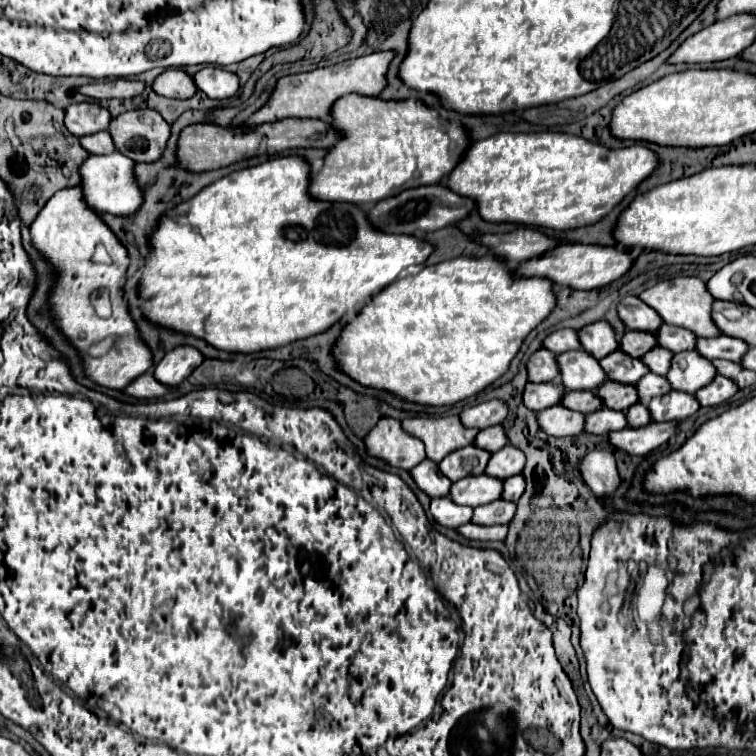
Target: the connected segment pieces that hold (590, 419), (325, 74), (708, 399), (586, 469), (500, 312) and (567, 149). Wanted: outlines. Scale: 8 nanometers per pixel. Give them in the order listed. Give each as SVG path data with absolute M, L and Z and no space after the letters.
M602 407L600 411L588 413L584 421L584 431L592 435L608 435L612 431L620 431L626 427L624 413L622 411L612 411Z
M380 51L380 53L370 53L364 57L358 57L358 59L348 59L338 65L332 65L332 67L314 69L310 73L280 77L276 81L276 89L270 95L270 99L266 101L266 105L260 107L256 113L252 113L244 125L256 127L256 125L262 125L268 121L280 121L280 119L288 119L288 117L292 117L292 119L312 119L314 117L314 119L328 121L330 107L338 97L348 95L348 93L376 97L386 87L384 75L388 71L390 61L392 61L392 53Z
M716 375L712 379L712 383L708 383L706 387L702 387L700 391L696 391L694 397L700 403L700 407L712 407L712 405L724 403L736 391L738 391L738 387L730 379L722 379L722 375Z
M590 451L580 461L580 473L586 485L598 495L608 495L620 485L616 459L610 451Z
M486 255L486 257L480 257L480 259L472 259L472 257L458 257L458 259L450 259L450 261L444 261L444 263L438 263L438 265L430 265L430 267L424 267L420 273L416 275L408 275L404 279L398 279L394 283L390 283L388 287L384 287L384 291L376 293L364 307L362 311L350 319L342 333L338 335L336 343L332 345L330 353L338 365L338 369L342 373L346 373L350 379L358 381L360 385L364 387L370 387L370 389L380 389L380 391L388 391L388 393L394 393L398 399L404 399L404 401L410 401L410 403L420 403L420 405L428 405L428 407L442 407L442 405L454 405L462 399L468 399L476 393L480 393L484 387L488 387L492 381L496 381L498 377L502 377L508 367L510 367L510 361L514 359L514 355L518 353L522 341L526 339L526 335L536 327L540 325L548 315L550 311L554 309L554 285L552 281L546 281L546 279L540 279L540 277L532 277L532 279L516 279L512 269L508 269L502 259L494 257L494 255Z
M498 133L472 143L468 151L464 151L456 169L452 169L446 177L444 187L472 199L478 215L488 223L516 223L534 229L544 227L552 231L568 231L592 225L608 215L622 201L622 197L626 197L654 171L656 165L658 161L654 151L638 143L610 151L598 143L566 133Z

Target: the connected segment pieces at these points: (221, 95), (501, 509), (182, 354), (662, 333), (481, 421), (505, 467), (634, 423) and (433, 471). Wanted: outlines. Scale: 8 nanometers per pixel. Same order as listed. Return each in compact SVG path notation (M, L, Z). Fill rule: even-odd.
M204 67L194 75L196 87L206 93L210 99L226 99L236 95L238 77L222 67Z
M496 499L488 505L480 505L474 509L472 523L476 525L508 525L512 515L516 513L516 503L504 503Z
M176 347L170 353L166 353L162 357L162 361L156 365L154 379L162 385L178 387L202 361L204 361L204 357L200 351Z
M664 323L656 331L656 345L664 347L672 353L694 349L694 343L696 343L696 337L690 331L684 331L682 327L672 327L672 325Z
M492 399L492 401L464 409L460 413L460 423L464 427L472 427L472 429L486 429L492 425L500 425L504 421L506 413L508 413L508 407L504 407L504 403Z
M502 447L500 451L492 453L492 459L488 461L484 475L490 475L494 479L508 479L512 475L520 475L524 467L524 453L516 447Z
M636 403L626 411L626 421L628 421L628 427L644 427L652 419L648 415L648 409L642 403Z
M424 459L420 465L416 465L410 475L418 489L424 491L428 497L446 497L452 485L450 479L444 479L444 475L440 475L438 465L430 459Z

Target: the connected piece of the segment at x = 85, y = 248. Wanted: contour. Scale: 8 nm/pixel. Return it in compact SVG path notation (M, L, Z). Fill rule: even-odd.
M80 187L58 191L42 207L38 217L30 225L30 237L32 237L34 249L54 267L56 279L52 281L52 287L50 287L50 293L48 293L50 317L52 317L52 323L56 325L56 329L80 353L86 379L90 379L96 385L108 387L108 389L118 389L118 387L126 387L132 379L146 373L152 367L152 353L138 339L136 329L134 329L134 321L130 319L126 301L122 297L122 283L124 283L124 275L126 275L126 269L128 269L128 253L124 251L124 247L120 247L120 243L116 243L116 239L112 239L112 231L108 231L108 227L104 227L104 223L100 223L100 219L96 219L96 213L88 205L84 205L84 199L80 195ZM100 243L106 247L106 251L112 259L112 263L108 263L108 265L94 265L90 261L96 245L100 245ZM104 289L108 291L110 303L112 303L112 315L108 319L98 317L96 311L94 311L94 305L90 301L92 293L100 295Z

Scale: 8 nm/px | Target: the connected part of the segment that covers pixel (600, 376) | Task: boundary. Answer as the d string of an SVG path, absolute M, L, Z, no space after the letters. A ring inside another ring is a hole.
M566 351L564 355L556 357L562 385L564 389L582 389L582 391L594 391L604 383L604 371L600 371L600 365L592 355L586 351Z

